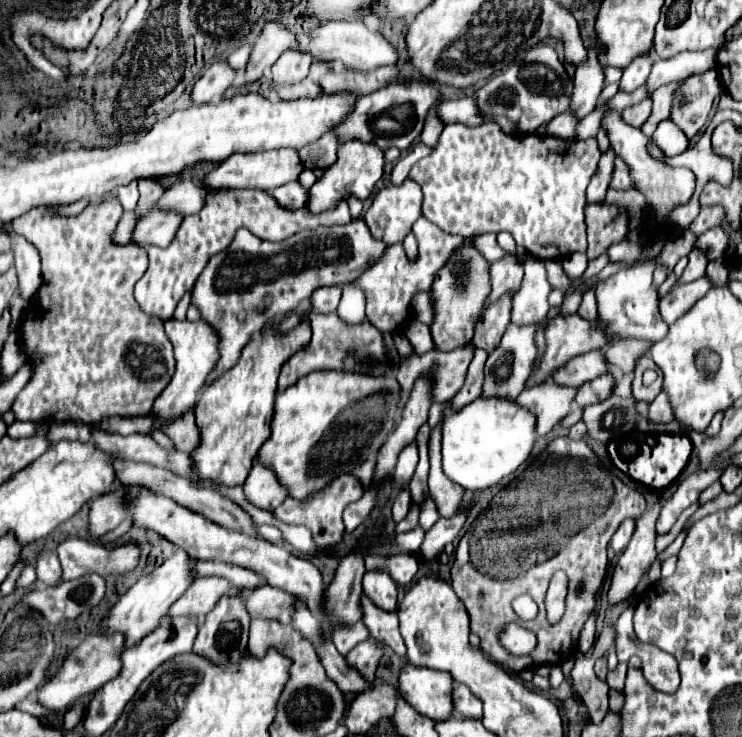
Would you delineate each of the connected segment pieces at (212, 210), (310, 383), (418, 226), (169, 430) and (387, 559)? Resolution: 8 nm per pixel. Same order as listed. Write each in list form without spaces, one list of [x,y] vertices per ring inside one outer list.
[[[207,188],[205,206],[201,214],[183,218],[173,242],[167,248],[149,248],[149,268],[135,284],[135,300],[147,314],[169,320],[181,296],[193,288],[197,276],[203,272],[209,258],[231,244],[241,226],[259,226],[259,238],[267,242],[281,242],[299,230],[313,230],[317,226],[335,226],[351,222],[346,200],[339,200],[333,208],[313,214],[307,207],[289,210],[283,208],[269,192],[261,190],[215,190]]]
[[[311,372],[303,376],[295,386],[277,394],[275,418],[271,420],[271,436],[261,446],[257,462],[271,466],[279,480],[285,482],[293,498],[307,498],[307,494],[319,492],[327,482],[339,474],[351,472],[355,464],[363,462],[369,454],[375,454],[379,446],[393,432],[399,416],[401,384],[393,374],[373,376],[361,372]]]
[[[419,218],[415,222],[413,234],[419,240],[417,262],[409,262],[407,256],[403,254],[401,244],[395,244],[395,246],[389,246],[383,258],[379,258],[379,262],[373,262],[373,266],[369,266],[369,270],[357,280],[357,284],[365,290],[365,296],[367,296],[367,318],[381,332],[395,332],[399,330],[399,326],[403,326],[403,322],[409,316],[409,302],[413,294],[429,292],[435,272],[439,270],[439,266],[443,266],[443,262],[447,260],[447,254],[451,254],[451,250],[463,244],[463,238],[443,234],[443,230],[439,230],[437,226],[431,226],[431,222],[427,222],[425,218]]]
[[[187,410],[185,414],[181,414],[171,422],[163,422],[159,430],[173,440],[175,450],[179,452],[191,454],[199,446],[199,428],[195,426],[195,418],[191,410]]]
[[[403,552],[395,556],[367,556],[365,558],[367,568],[381,568],[387,570],[389,576],[399,584],[399,586],[409,586],[417,574],[417,560],[413,554]]]

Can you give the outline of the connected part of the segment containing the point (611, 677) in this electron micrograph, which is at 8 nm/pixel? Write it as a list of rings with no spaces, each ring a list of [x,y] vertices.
[[[619,663],[614,670],[608,672],[606,682],[610,689],[616,689],[621,692],[623,691],[627,670],[627,663]]]

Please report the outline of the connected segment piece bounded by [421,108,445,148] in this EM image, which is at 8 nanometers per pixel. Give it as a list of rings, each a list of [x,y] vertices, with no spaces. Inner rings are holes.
[[[431,108],[427,114],[427,120],[425,120],[425,128],[421,132],[421,142],[433,148],[441,136],[441,132],[443,132],[443,126],[445,126],[443,120],[437,116],[435,108]]]

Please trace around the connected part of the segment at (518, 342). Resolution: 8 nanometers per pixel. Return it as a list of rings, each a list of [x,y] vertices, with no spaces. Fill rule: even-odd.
[[[509,324],[507,332],[501,338],[501,344],[489,354],[489,360],[485,364],[485,384],[483,384],[483,394],[481,396],[509,396],[515,398],[515,394],[519,394],[519,390],[525,388],[527,378],[531,376],[533,370],[533,362],[537,358],[537,350],[535,350],[535,334],[537,334],[537,324],[529,324],[529,326],[517,326],[517,324]]]

